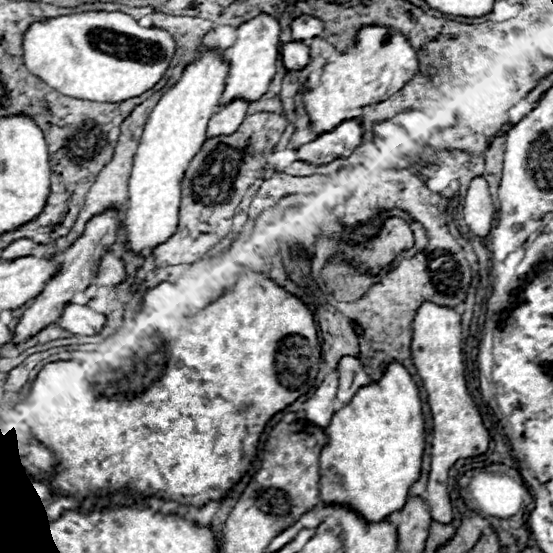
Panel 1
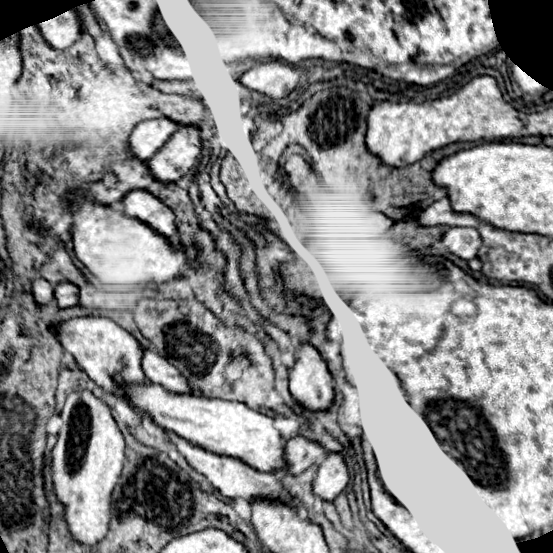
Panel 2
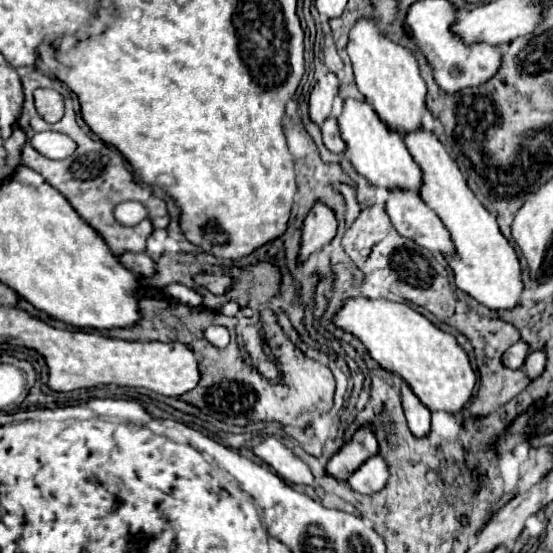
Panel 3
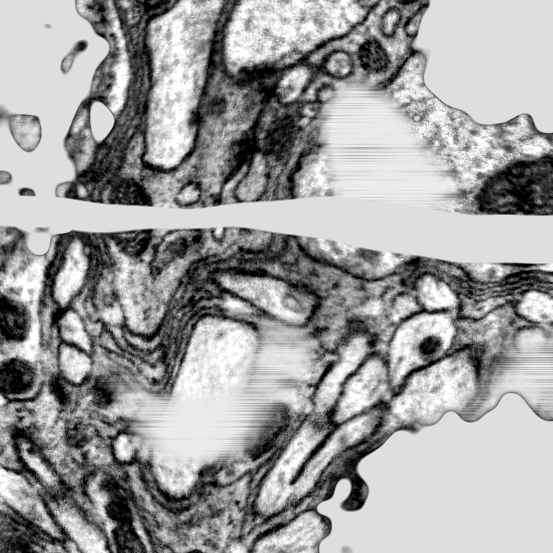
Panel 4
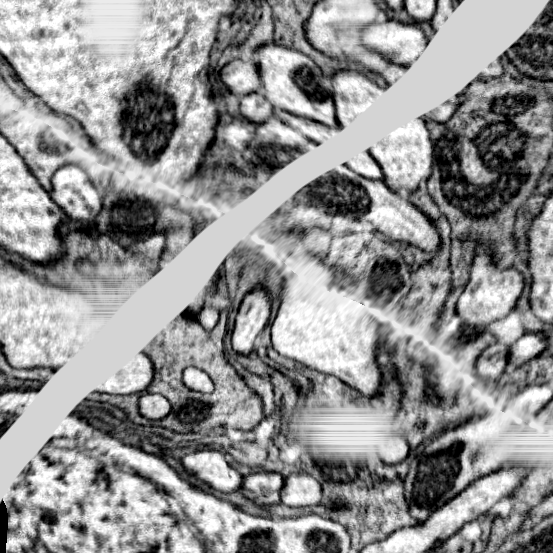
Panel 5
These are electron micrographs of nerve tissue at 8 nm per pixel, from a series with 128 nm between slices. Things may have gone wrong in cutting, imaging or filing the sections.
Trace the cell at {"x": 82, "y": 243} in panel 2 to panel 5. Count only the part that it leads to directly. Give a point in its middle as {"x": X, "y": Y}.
{"x": 312, "y": 316}

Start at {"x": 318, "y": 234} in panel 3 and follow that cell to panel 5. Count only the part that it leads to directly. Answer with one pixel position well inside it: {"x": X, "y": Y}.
{"x": 253, "y": 317}

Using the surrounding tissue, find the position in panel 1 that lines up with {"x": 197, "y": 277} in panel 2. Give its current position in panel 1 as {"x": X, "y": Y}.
{"x": 293, "y": 173}

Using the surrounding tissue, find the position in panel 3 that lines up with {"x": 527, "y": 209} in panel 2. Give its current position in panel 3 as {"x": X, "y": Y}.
{"x": 85, "y": 246}

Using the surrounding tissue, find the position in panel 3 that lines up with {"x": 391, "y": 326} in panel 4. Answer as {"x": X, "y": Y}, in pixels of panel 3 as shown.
{"x": 340, "y": 166}

